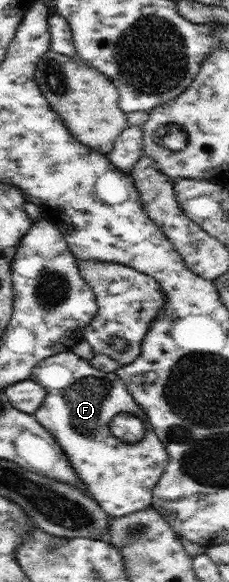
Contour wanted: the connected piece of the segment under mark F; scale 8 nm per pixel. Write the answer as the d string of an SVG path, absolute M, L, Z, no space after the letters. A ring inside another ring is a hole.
M69 351L41 361L30 379L43 385L46 392L43 404L34 416L59 443L73 471L87 485L88 497L111 519L151 507L154 487L169 462L169 453L148 424L146 412L128 393L128 387L116 371L98 371L87 359ZM121 413L131 413L143 423L145 434L139 442L121 442L111 434L111 421Z

